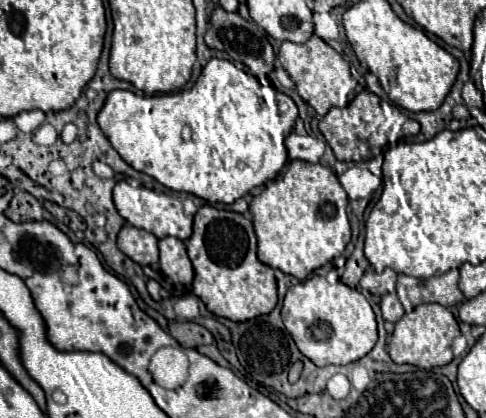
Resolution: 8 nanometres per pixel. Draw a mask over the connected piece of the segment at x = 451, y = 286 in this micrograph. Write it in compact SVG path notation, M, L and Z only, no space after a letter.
M450 270L442 276L426 280L400 274L396 293L406 313L424 302L436 302L446 308L452 308L464 300L464 294L458 288L458 270Z

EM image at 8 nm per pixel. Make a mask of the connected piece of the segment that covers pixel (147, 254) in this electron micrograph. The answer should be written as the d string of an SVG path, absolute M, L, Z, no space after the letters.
M124 224L120 230L118 248L140 266L152 266L158 262L158 238L130 224Z

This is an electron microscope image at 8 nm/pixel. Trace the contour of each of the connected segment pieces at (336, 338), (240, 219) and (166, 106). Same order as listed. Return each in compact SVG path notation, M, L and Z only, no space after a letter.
M310 276L288 288L282 320L298 350L320 368L328 364L356 362L366 356L378 340L376 314L368 300L344 282L338 280L336 284L328 284L322 276Z
M204 204L194 214L194 232L186 242L186 250L194 266L192 292L214 316L244 322L268 314L276 306L274 270L258 260L256 234L246 216Z
M210 58L202 74L190 90L138 96L130 90L114 90L108 94L102 110L98 112L98 124L108 142L138 172L156 178L170 190L190 192L210 204L234 204L246 196L252 188L272 180L288 162L284 146L298 118L295 102L279 92L271 84L262 86L256 76L236 68L230 60Z

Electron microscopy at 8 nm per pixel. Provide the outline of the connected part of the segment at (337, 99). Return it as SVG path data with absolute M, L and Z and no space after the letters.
M312 36L308 42L304 44L294 44L294 42L282 42L280 52L278 52L278 60L282 62L284 70L290 74L290 78L296 84L296 92L320 114L324 116L330 108L344 108L344 100L346 104L356 96L354 88L356 88L356 80L350 74L348 64L344 62L344 58L332 48L328 46L320 36Z

